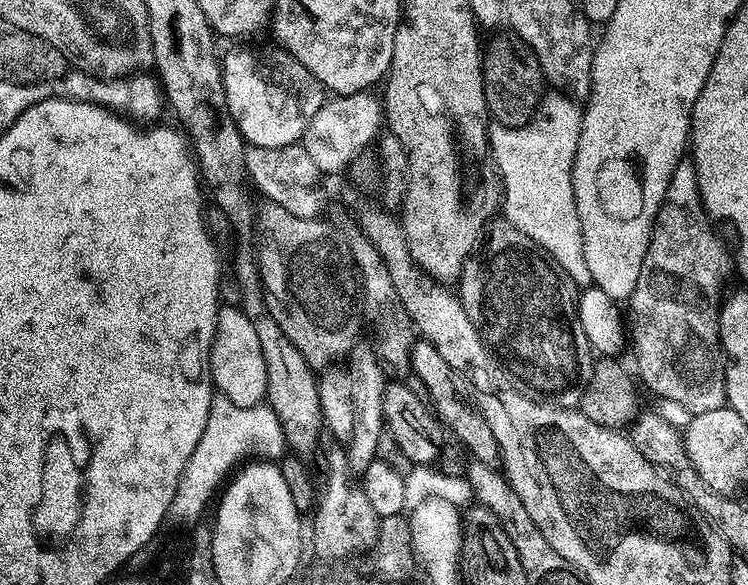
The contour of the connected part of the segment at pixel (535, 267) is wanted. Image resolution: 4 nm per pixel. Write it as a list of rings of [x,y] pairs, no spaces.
[[[504,218],[497,219],[487,229],[486,239],[483,241],[482,247],[465,260],[464,269],[458,281],[460,302],[463,304],[470,322],[474,322],[474,326],[480,331],[480,337],[484,339],[484,345],[488,348],[488,351],[500,361],[500,366],[504,369],[507,383],[511,384],[514,390],[518,390],[531,400],[537,400],[539,404],[552,404],[556,408],[576,408],[580,403],[580,399],[584,397],[584,392],[588,389],[588,383],[592,377],[594,351],[590,342],[587,340],[586,331],[584,331],[579,318],[581,293],[581,289],[574,282],[574,278],[570,278],[570,274],[566,274],[566,270],[562,270],[562,266],[558,266],[558,262],[550,253],[538,247],[534,242],[534,238],[526,238],[526,234],[522,234],[522,230],[518,230]]]

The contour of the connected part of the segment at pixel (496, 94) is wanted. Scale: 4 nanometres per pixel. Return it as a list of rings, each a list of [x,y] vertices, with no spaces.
[[[504,30],[501,36],[485,43],[482,48],[484,62],[484,93],[488,103],[489,117],[499,127],[517,128],[528,124],[536,114],[540,101],[546,92],[544,72],[538,58],[522,38]]]

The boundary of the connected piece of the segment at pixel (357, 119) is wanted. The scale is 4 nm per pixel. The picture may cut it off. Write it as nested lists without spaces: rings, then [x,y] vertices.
[[[371,91],[355,92],[349,96],[333,95],[332,100],[325,99],[319,110],[308,121],[308,127],[304,129],[303,145],[306,154],[314,166],[322,174],[328,172],[343,173],[358,154],[369,147],[368,144],[377,139],[382,132],[382,104],[379,99],[372,97]]]

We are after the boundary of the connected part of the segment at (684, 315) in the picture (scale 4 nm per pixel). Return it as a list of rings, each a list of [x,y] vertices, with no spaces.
[[[691,159],[681,160],[670,178],[664,205],[656,215],[652,241],[646,250],[636,289],[626,301],[630,317],[630,340],[636,343],[638,380],[653,392],[653,397],[669,399],[686,406],[693,414],[725,407],[728,399],[726,357],[721,343],[720,315],[725,299],[724,279],[730,272],[730,252],[712,229],[709,213],[700,202],[700,188],[696,184],[696,166]]]

